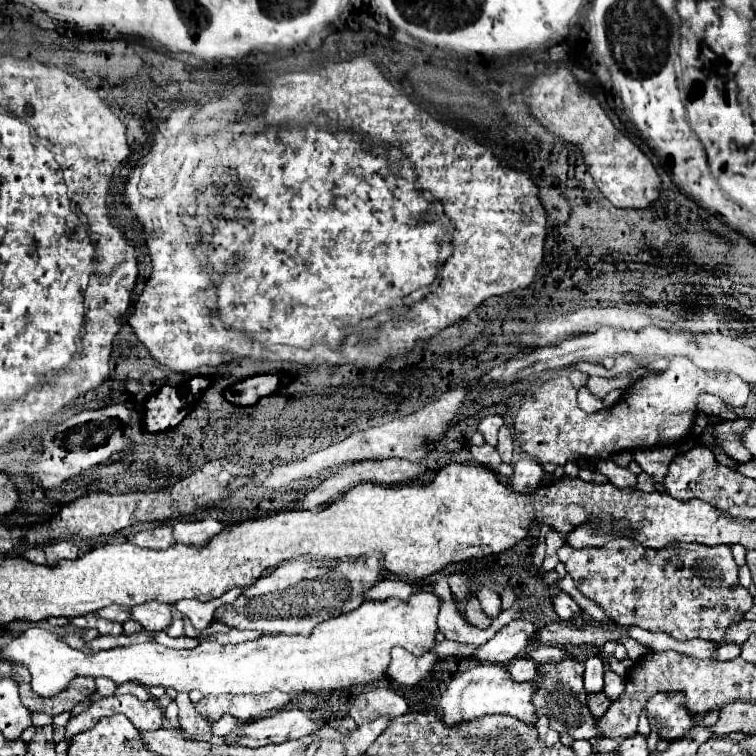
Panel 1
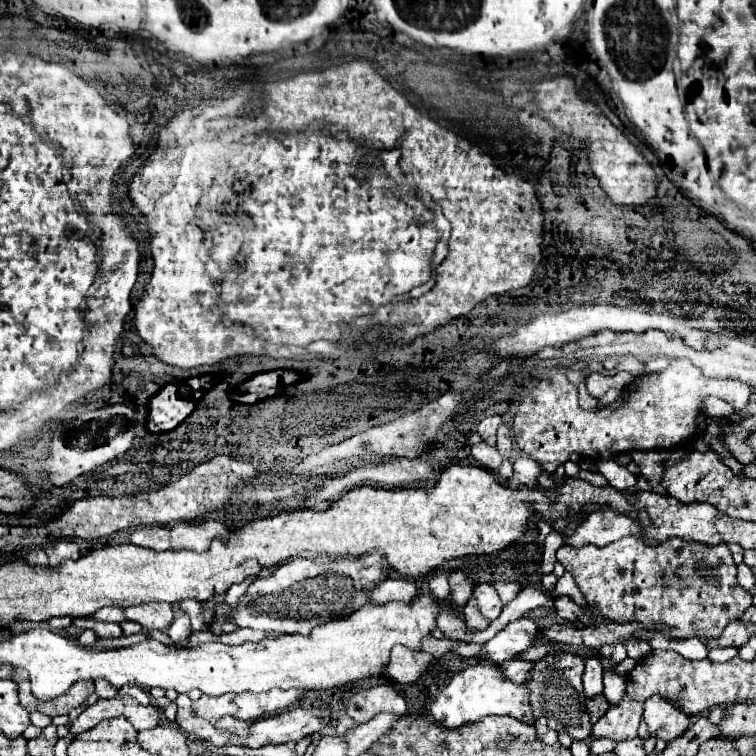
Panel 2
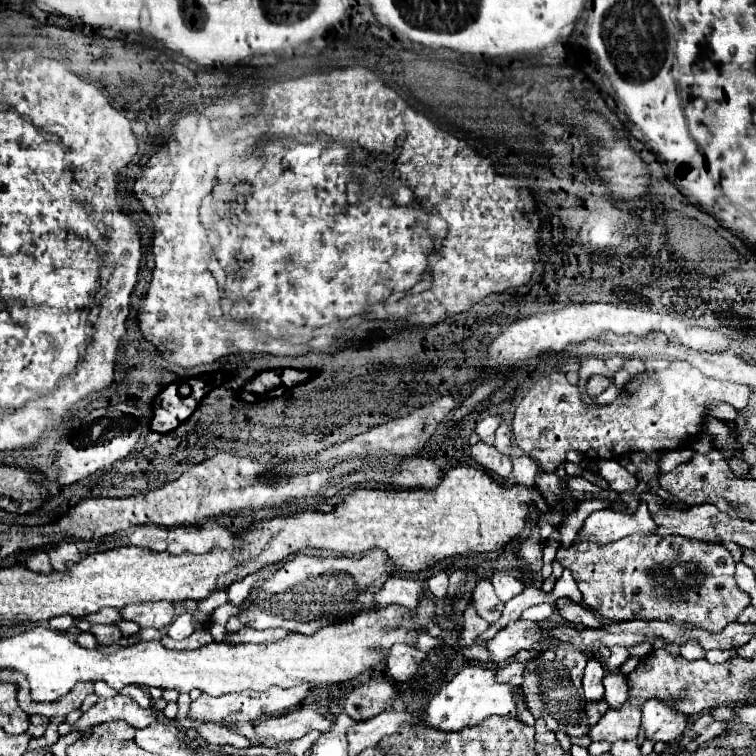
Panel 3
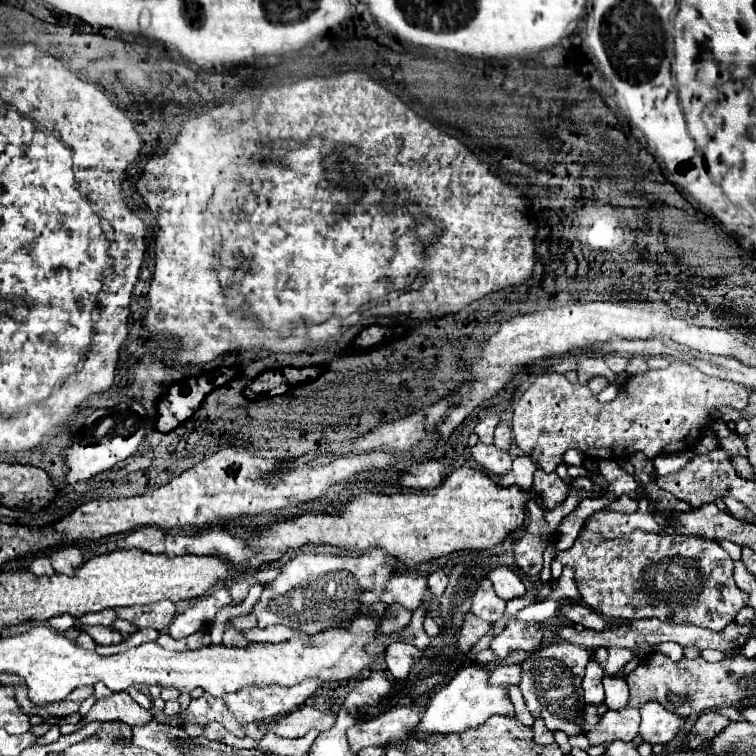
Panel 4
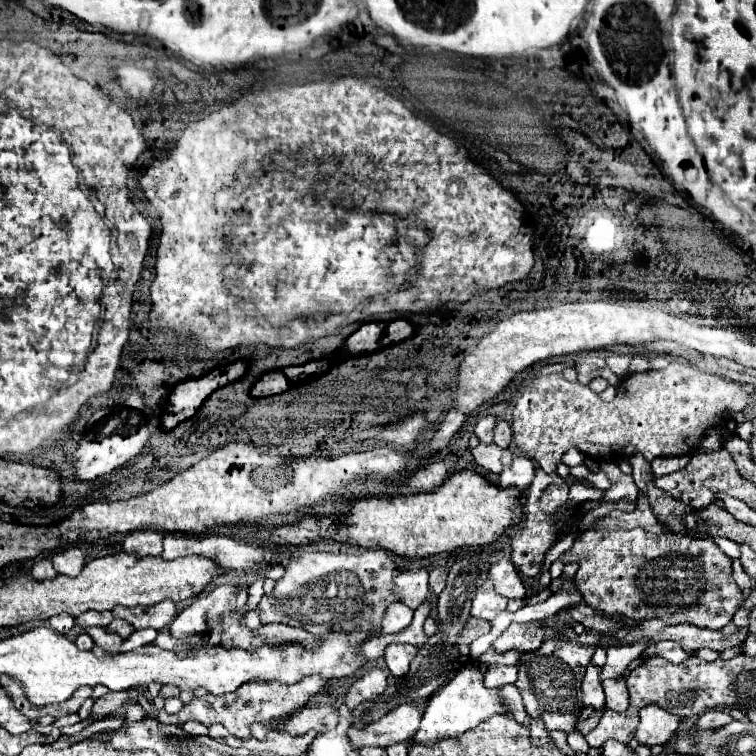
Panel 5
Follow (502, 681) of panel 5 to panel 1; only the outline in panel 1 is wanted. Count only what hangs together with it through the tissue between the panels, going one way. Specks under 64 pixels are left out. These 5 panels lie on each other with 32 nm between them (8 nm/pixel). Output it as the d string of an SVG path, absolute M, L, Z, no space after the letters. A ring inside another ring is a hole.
M516 658L508 666L508 674L520 682L534 680L538 674L538 662L534 662L532 658Z

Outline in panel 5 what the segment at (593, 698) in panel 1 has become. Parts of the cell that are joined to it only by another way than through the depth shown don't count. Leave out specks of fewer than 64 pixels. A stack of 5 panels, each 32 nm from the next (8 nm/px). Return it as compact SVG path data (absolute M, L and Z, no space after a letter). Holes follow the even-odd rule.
M584 708L584 710L582 710L582 716L580 716L580 722L578 722L578 732L586 736L590 730L594 730L594 728L596 728L596 724L600 722L600 718L602 718L604 710L606 710L606 708L602 708L602 710Z

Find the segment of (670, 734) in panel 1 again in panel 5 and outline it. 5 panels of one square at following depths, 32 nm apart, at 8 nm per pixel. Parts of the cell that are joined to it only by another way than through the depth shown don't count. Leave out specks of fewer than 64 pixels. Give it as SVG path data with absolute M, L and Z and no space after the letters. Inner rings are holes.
M648 704L646 708L640 710L640 726L636 730L636 740L646 746L654 744L666 744L680 726L680 718L666 712L658 704Z

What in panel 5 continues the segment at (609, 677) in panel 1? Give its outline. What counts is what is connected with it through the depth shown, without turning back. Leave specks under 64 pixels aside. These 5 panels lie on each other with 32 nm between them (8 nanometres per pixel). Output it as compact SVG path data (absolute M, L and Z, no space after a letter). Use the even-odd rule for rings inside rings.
M618 678L618 682L604 680L602 686L606 692L606 708L616 710L616 712L622 712L628 708L628 688L626 688L624 678Z

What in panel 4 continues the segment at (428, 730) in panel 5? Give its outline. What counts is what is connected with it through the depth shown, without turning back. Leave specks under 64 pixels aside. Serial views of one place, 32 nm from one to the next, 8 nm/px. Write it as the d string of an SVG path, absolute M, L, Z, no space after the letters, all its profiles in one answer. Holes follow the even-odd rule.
M464 666L440 692L436 692L422 716L422 730L418 732L420 738L426 734L452 734L464 732L468 728L476 728L486 718L500 714L500 716L514 716L514 706L508 696L508 686L492 686L488 682L490 672L482 666Z

